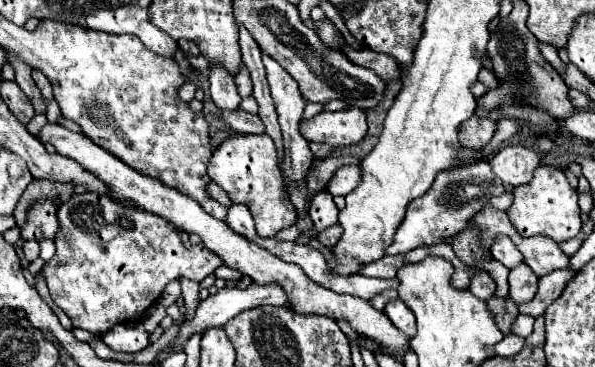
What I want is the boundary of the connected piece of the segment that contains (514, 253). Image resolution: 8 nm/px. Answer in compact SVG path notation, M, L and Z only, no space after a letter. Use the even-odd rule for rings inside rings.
M501 236L493 248L491 248L491 254L497 262L501 262L503 266L507 266L509 270L511 268L517 268L519 264L523 264L523 256L521 252L515 248L515 244L511 244L511 240L507 236Z

